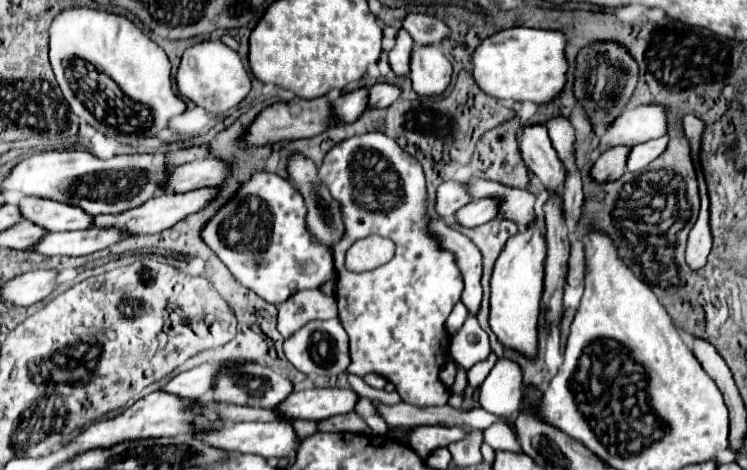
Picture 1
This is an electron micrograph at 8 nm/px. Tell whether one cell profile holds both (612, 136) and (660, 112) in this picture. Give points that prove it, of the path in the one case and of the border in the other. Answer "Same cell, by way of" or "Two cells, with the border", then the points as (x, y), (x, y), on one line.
Same cell, by way of (636, 125)

